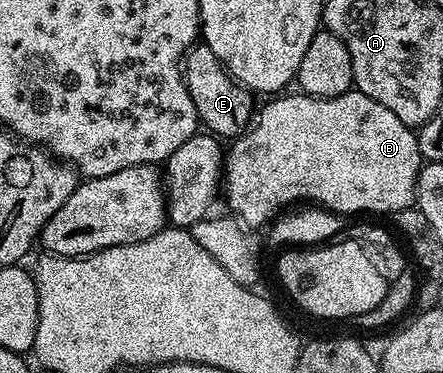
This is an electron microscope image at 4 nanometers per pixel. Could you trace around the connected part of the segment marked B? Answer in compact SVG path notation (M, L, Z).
M356 90L344 92L335 98L319 98L304 94L285 95L289 94L281 94L270 99L273 101L263 105L261 113L259 113L259 108L249 127L232 141L233 149L230 152L228 149L224 153L223 200L225 196L226 202L229 203L230 210L228 209L228 211L241 224L256 230L255 228L259 227L260 224L268 225L282 210L288 209L290 206L300 205L302 202L312 202L314 205L338 214L346 214L345 212L388 212L388 214L394 214L414 203L417 194L417 176L423 167L423 157L417 145L417 132L410 125L399 122L399 118L395 118L395 114L391 114L391 110L387 110L387 106L375 102L375 98L367 98L367 94Z

